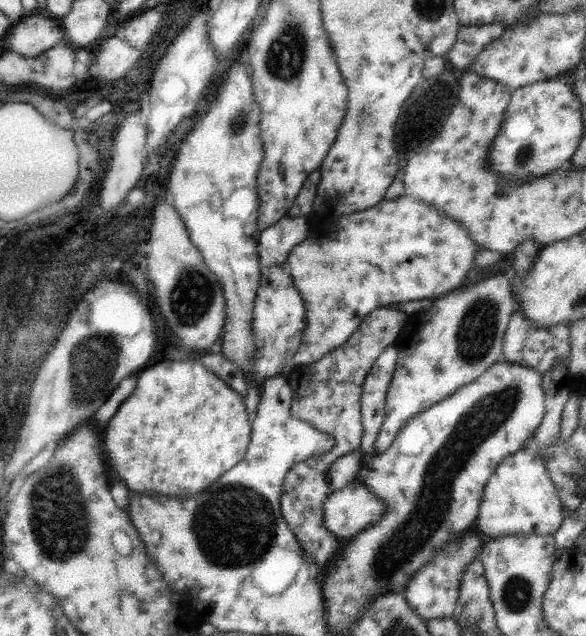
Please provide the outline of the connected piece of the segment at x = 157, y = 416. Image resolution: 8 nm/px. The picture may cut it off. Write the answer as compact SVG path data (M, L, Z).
M159 362L157 366L142 369L137 374L135 390L103 426L104 459L110 482L114 476L133 492L175 500L197 496L245 456L252 419L245 411L244 399L199 362Z

